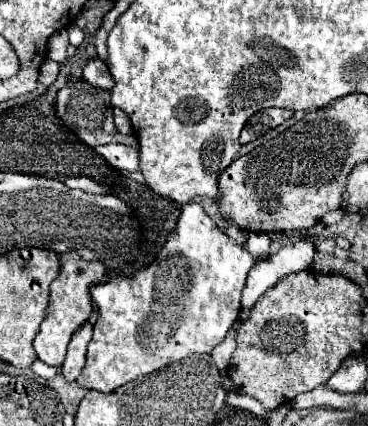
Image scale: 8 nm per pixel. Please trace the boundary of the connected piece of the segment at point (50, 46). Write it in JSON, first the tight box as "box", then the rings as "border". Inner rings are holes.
{"box":[46,29,69,64],"border":[[[62,29],[58,33],[54,33],[48,40],[46,55],[62,64],[67,58],[67,49],[69,46],[68,31]]]}

